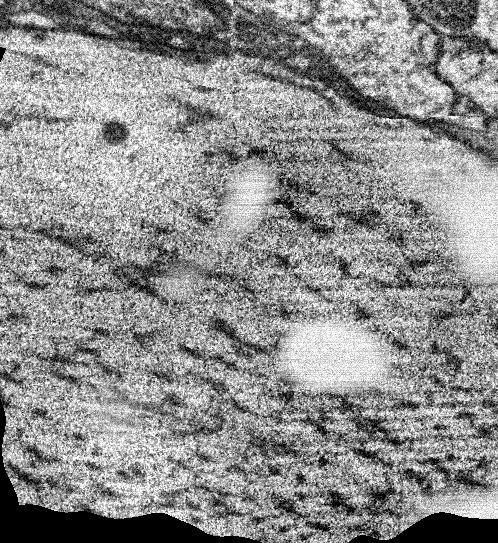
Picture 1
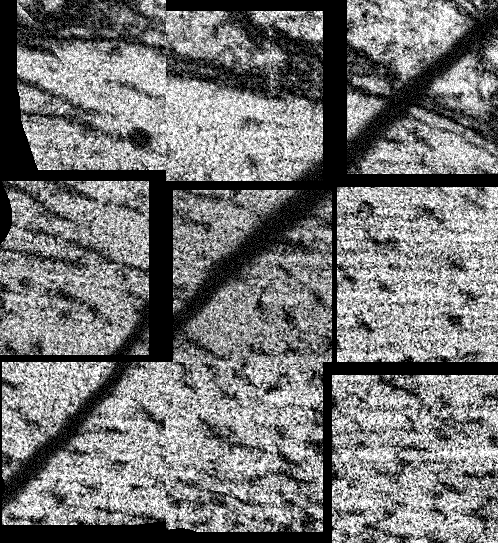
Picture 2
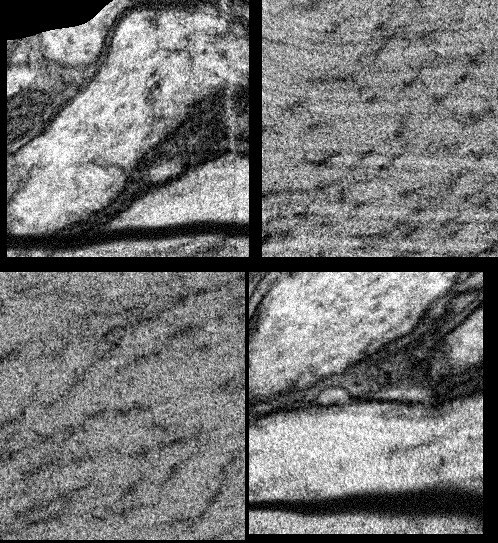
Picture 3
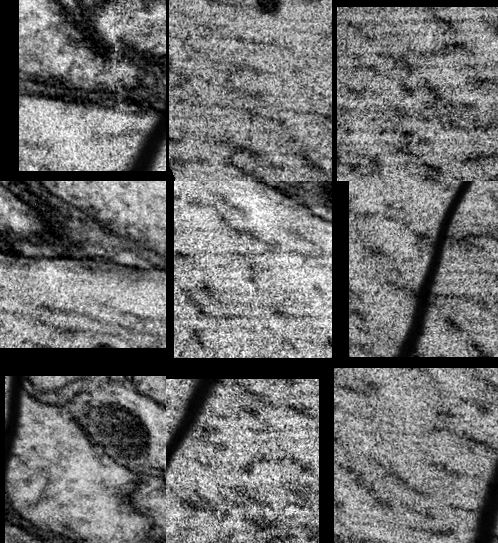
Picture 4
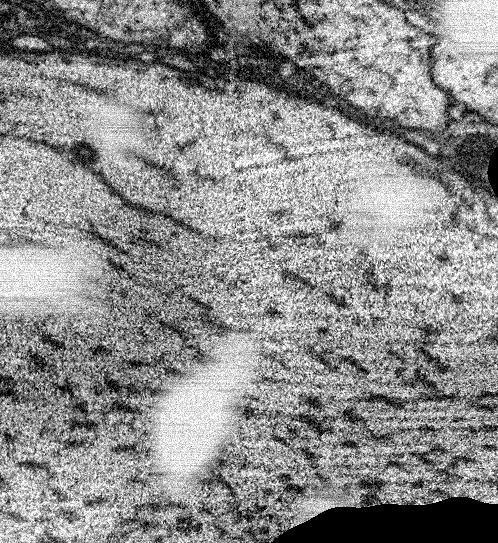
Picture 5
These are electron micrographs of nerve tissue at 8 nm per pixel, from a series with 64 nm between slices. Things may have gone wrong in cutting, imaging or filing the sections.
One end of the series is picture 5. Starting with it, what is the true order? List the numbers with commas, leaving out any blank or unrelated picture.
5, 1, 3, 2, 4

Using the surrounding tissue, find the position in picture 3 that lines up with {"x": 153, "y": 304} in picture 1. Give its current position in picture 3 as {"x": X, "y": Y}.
{"x": 97, "y": 373}

